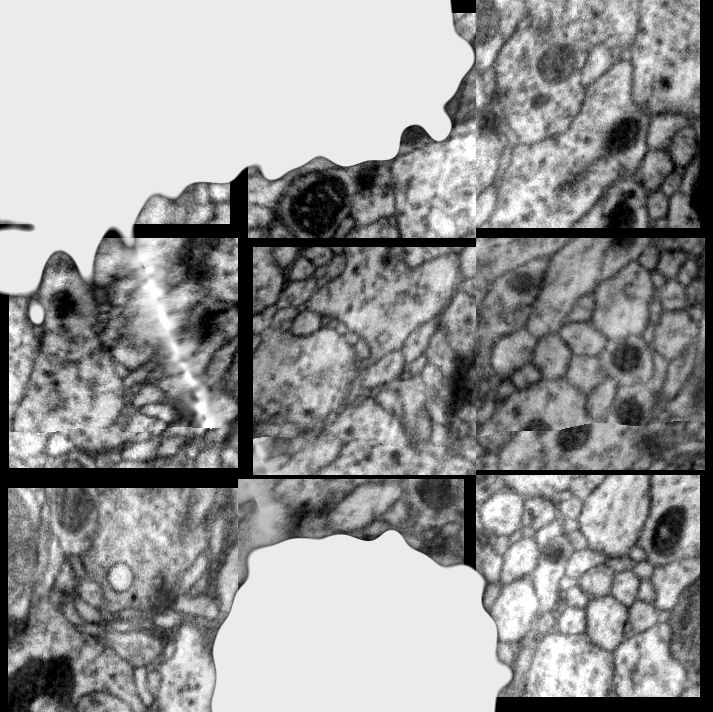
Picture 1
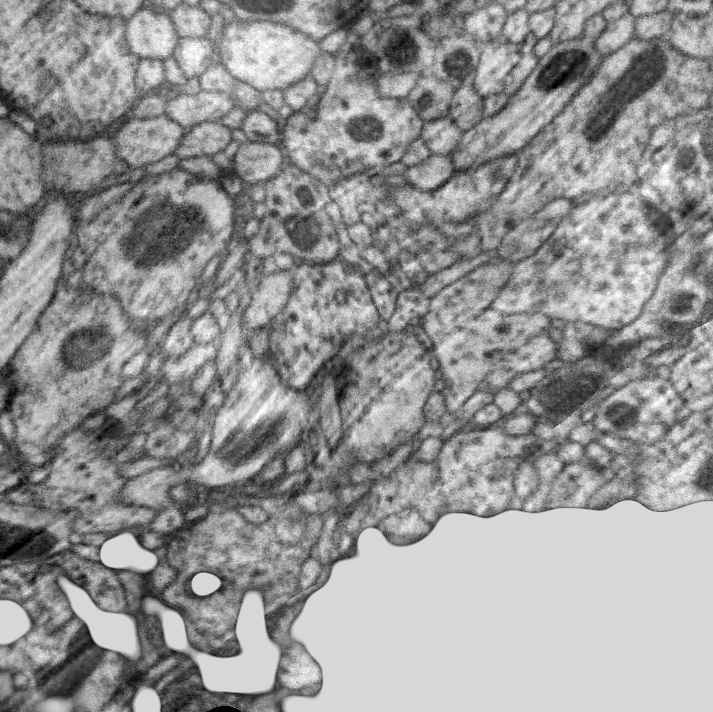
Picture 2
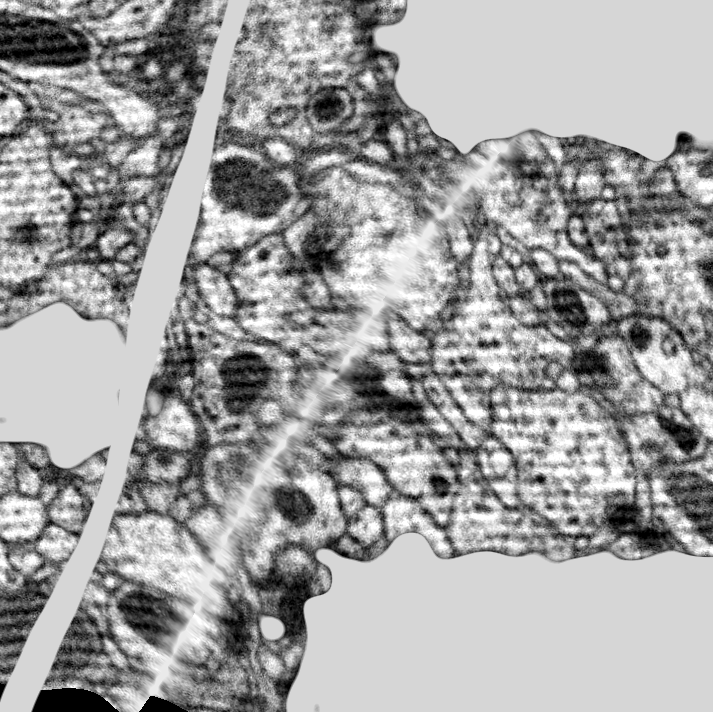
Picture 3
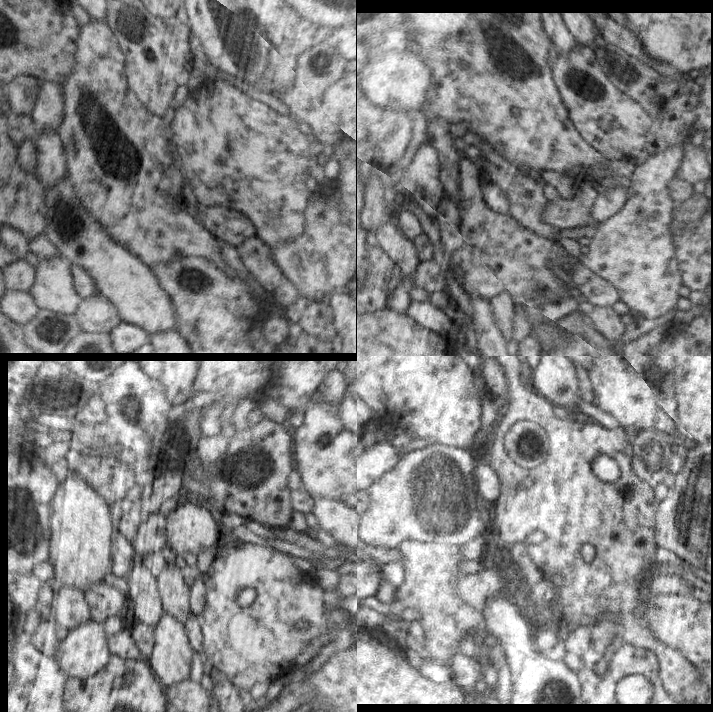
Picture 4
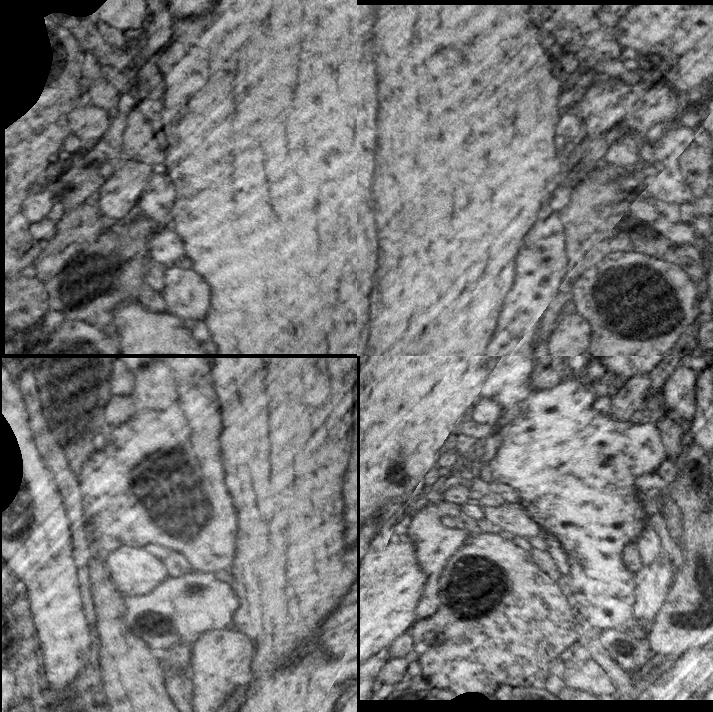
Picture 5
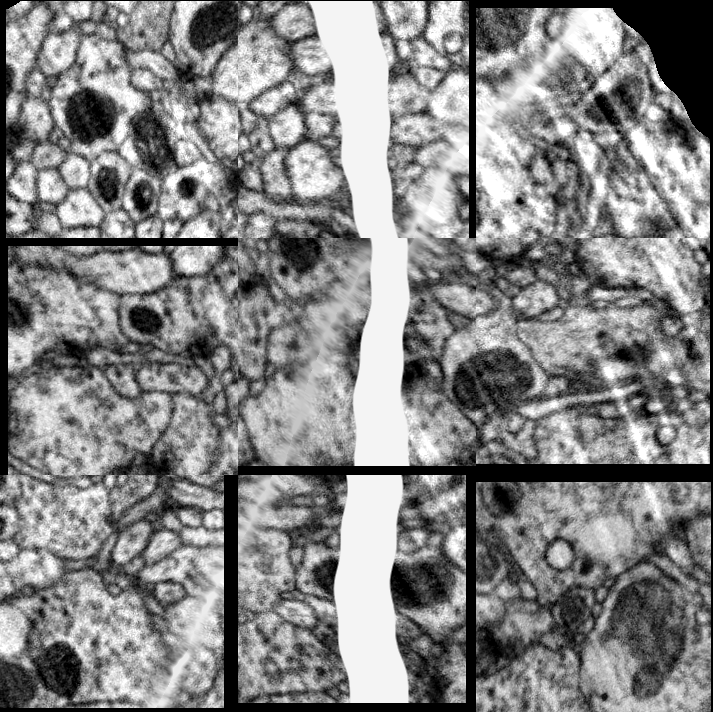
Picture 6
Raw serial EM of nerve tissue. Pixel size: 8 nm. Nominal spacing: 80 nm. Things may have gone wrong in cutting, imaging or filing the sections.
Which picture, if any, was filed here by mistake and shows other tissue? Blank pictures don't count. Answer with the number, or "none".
5

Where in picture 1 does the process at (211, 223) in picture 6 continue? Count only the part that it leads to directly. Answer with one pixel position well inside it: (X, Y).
(512, 352)

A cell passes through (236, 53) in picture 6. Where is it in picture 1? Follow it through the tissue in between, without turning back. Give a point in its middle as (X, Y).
(613, 515)

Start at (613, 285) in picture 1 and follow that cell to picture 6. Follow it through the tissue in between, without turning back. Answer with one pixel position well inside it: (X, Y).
(77, 207)

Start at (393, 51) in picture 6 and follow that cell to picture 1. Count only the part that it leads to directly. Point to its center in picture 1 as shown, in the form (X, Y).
(599, 582)

